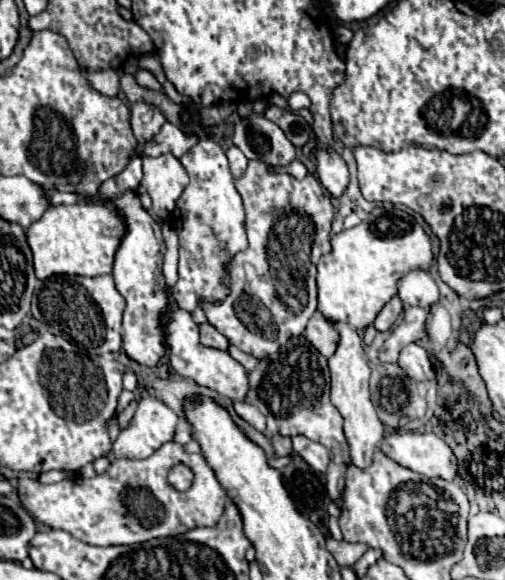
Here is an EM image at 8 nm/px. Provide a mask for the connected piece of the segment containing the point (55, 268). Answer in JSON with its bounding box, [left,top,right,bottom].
[28,202,126,280]

